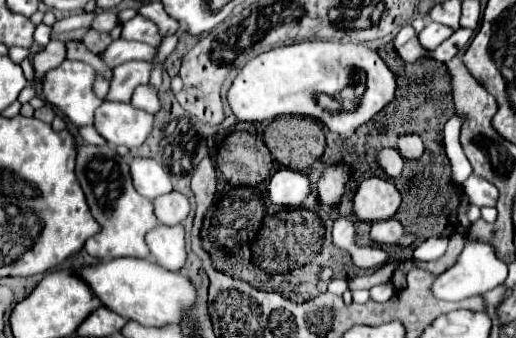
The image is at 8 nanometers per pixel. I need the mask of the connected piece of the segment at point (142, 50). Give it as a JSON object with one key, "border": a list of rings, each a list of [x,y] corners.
{"border":[[[117,39],[117,41],[113,41],[101,53],[101,61],[109,69],[115,69],[117,65],[123,65],[123,63],[133,61],[133,59],[151,61],[153,55],[155,55],[155,47],[151,47],[151,45],[145,45],[145,43],[127,43],[125,39]]]}

